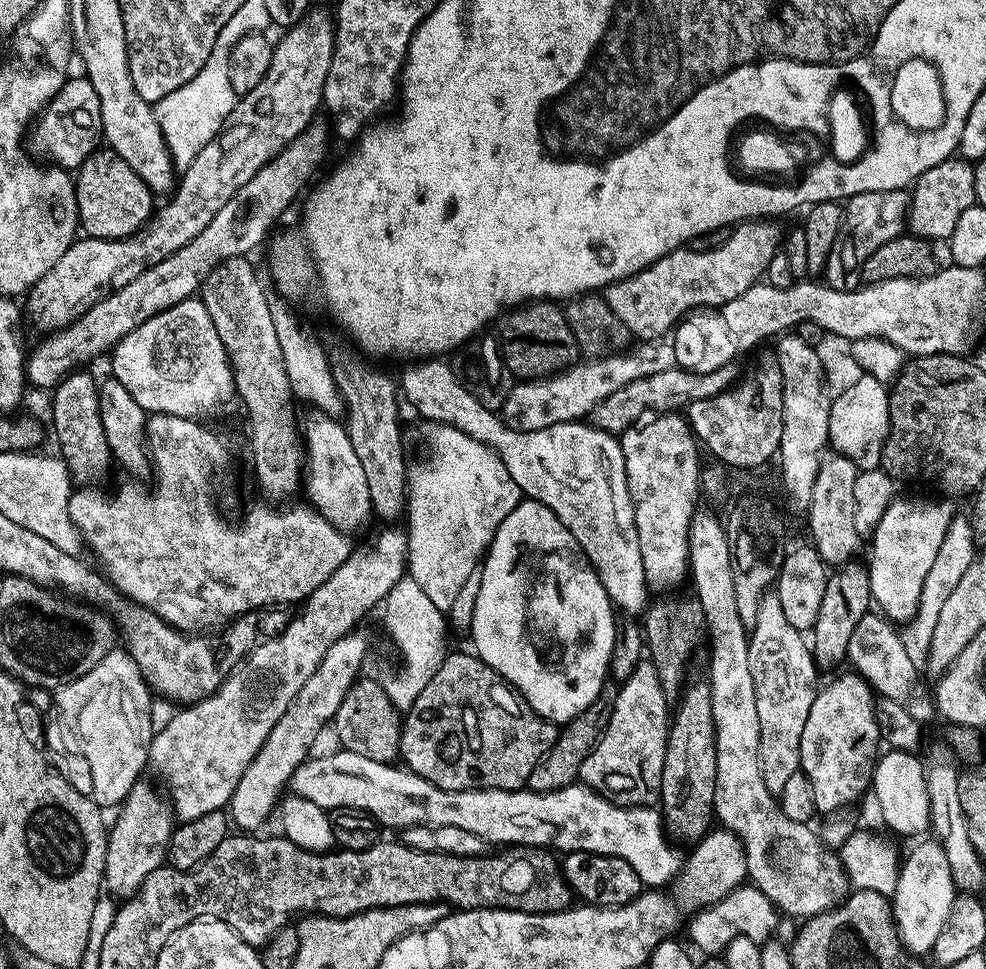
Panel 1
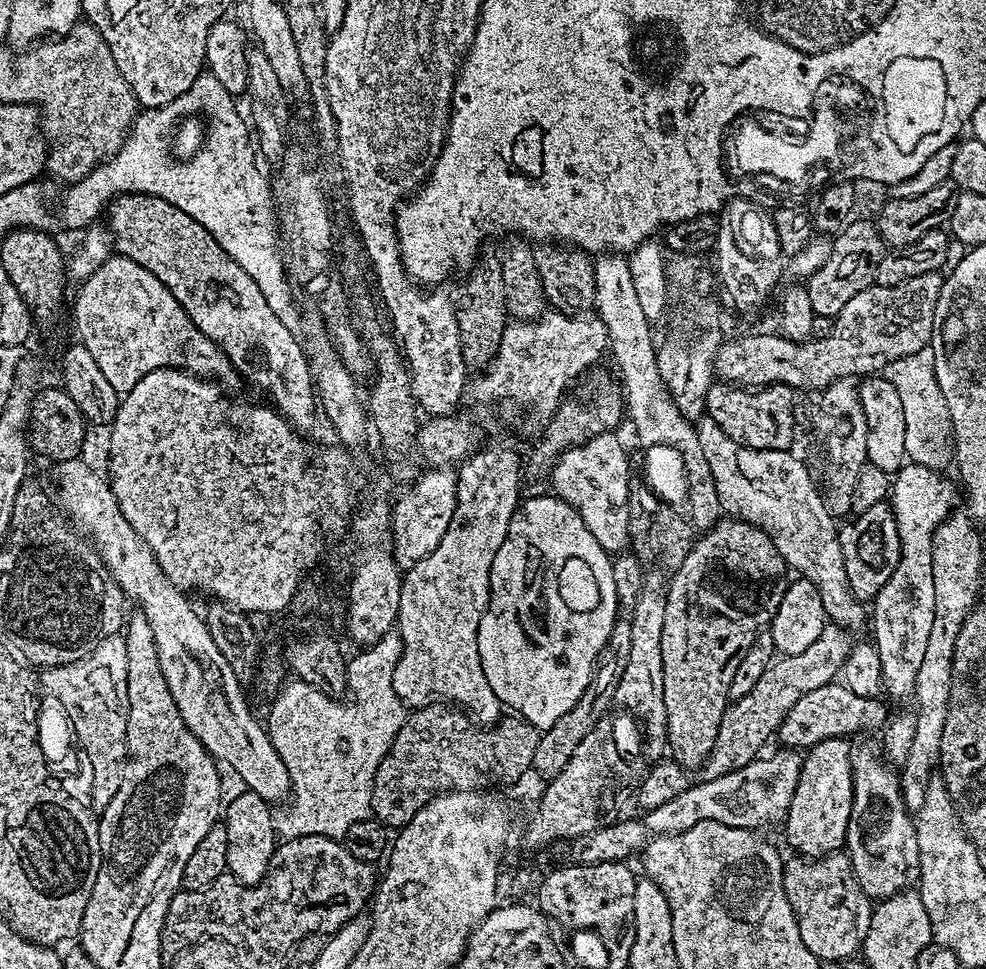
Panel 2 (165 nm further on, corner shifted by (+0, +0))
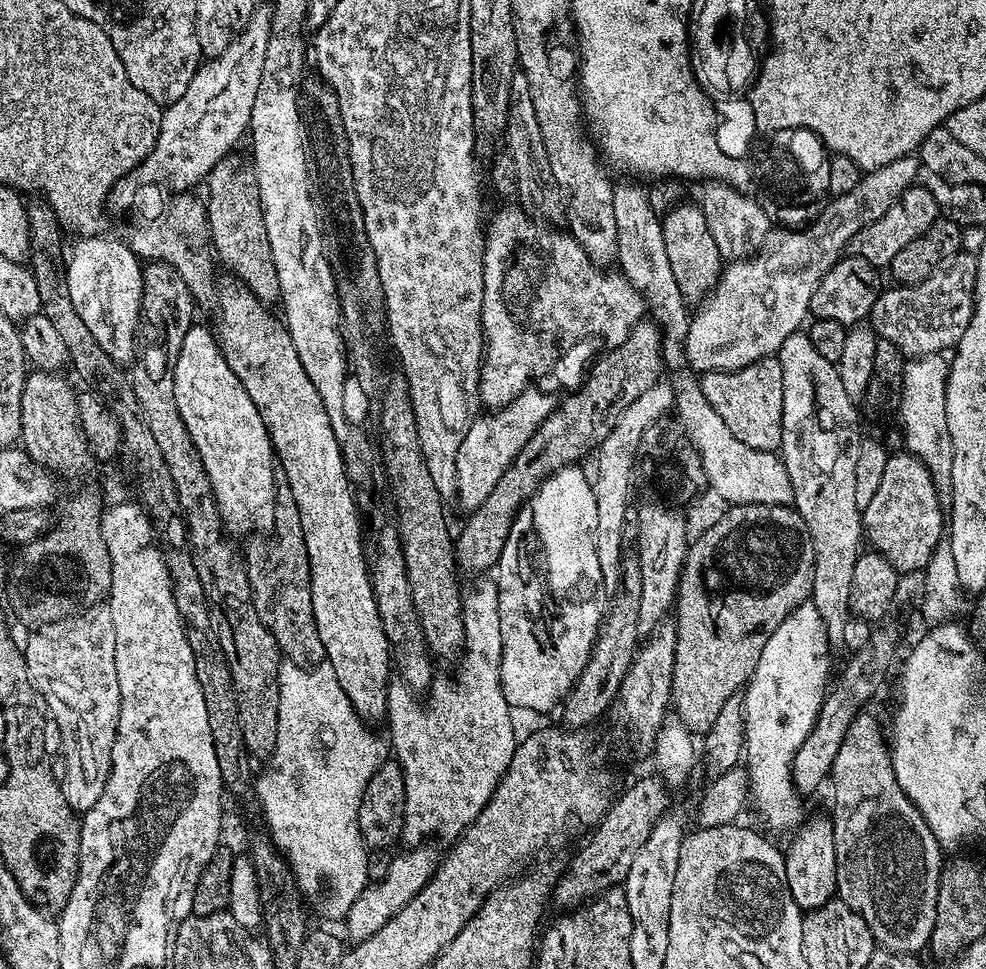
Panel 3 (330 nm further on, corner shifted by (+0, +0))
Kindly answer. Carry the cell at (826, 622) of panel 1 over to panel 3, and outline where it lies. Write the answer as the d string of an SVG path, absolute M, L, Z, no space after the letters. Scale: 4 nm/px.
M907 450L889 455L886 462L886 474L870 506L862 510L863 535L875 551L881 552L901 574L919 573L930 562L934 550L946 536L946 512L940 509L942 498L936 493L930 470Z

